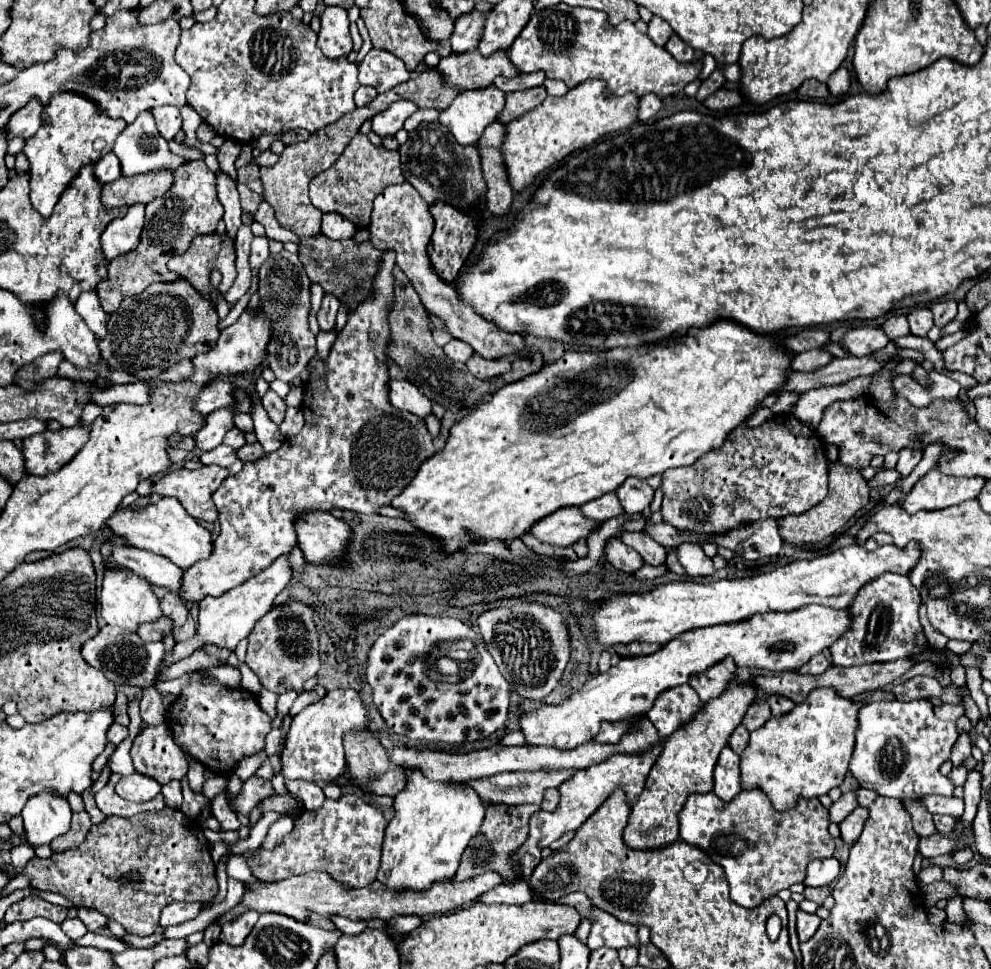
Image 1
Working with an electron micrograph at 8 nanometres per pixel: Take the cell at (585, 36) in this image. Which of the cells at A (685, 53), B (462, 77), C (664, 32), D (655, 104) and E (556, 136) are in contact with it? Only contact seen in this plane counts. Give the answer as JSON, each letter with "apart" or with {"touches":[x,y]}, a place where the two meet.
{"A":{"touches":[676,58]},"B":{"touches":[512,62]},"C":{"touches":[654,41]},"D":{"touches":[654,93]},"E":{"touches":[607,87]}}

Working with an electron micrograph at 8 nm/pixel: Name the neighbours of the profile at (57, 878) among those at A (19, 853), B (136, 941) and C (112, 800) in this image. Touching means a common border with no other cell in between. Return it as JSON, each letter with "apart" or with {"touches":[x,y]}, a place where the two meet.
{"A":{"touches":[26,864]},"B":{"touches":[143,936]},"C":{"touches":[136,814]}}

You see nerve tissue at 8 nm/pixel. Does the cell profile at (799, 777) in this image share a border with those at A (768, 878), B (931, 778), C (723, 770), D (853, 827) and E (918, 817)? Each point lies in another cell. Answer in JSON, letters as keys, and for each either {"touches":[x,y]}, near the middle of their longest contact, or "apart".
{"A":{"touches":[771,801]},"B":{"touches":[855,737]},"C":{"touches":[741,772]},"D":"apart","E":"apart"}

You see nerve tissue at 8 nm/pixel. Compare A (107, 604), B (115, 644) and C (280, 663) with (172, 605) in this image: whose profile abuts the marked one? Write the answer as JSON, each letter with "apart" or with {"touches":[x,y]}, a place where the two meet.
{"A":{"touches":[160,608]},"B":"apart","C":"apart"}

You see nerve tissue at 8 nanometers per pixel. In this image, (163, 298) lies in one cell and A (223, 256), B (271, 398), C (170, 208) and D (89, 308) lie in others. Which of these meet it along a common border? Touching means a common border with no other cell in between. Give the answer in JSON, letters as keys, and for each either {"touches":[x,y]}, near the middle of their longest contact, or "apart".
{"A":{"touches":[196,289]},"B":"apart","C":{"touches":[141,292]},"D":{"touches":[106,328]}}

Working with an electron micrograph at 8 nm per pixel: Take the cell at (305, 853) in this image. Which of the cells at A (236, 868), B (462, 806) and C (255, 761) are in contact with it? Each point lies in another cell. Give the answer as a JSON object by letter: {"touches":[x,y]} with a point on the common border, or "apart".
{"A":{"touches":[251,870]},"B":{"touches":[381,849]},"C":"apart"}

